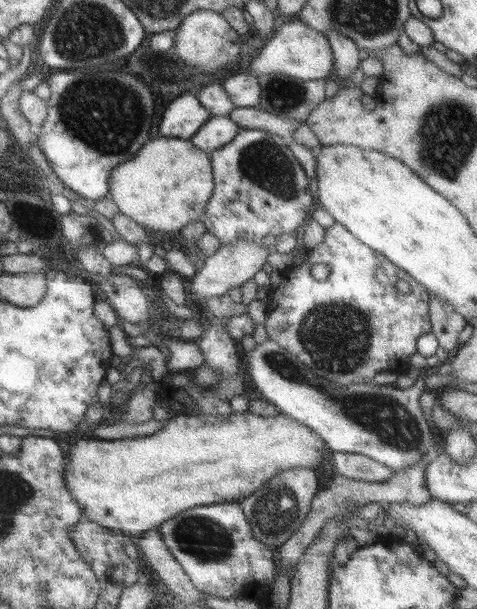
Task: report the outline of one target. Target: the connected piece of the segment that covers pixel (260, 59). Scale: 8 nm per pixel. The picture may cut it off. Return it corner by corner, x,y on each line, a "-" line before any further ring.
296,20
293,22
278,22
273,36
265,44
260,53
250,63
251,74
258,77
261,74
285,73
300,80
316,80
331,78
334,74
334,54
325,33
312,30
307,24

